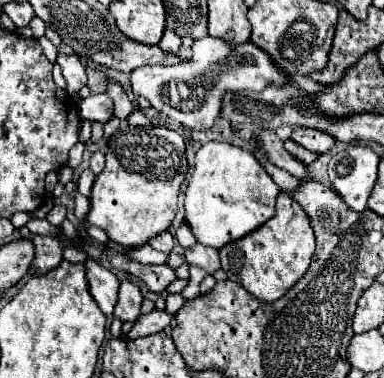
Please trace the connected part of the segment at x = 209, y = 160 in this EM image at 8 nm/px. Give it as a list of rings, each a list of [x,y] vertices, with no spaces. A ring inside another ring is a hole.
[[[208,142],[196,152],[196,168],[194,168],[194,174],[186,188],[186,200],[184,200],[186,222],[192,226],[192,232],[200,244],[212,246],[212,248],[222,248],[224,244],[246,236],[248,232],[256,230],[266,220],[270,220],[274,216],[274,204],[276,204],[278,194],[280,194],[278,184],[258,164],[258,160],[254,158],[252,152],[242,150],[228,142]]]

